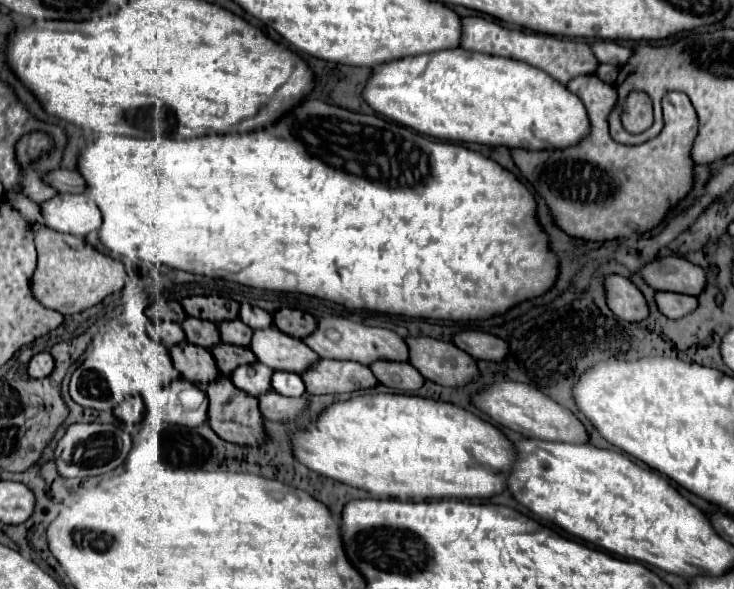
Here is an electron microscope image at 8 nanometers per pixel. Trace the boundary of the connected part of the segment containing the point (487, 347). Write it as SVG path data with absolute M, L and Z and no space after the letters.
M462 331L462 333L456 333L454 335L454 345L464 349L474 359L494 361L494 363L504 361L508 357L508 353L510 353L506 341L502 341L500 337L482 333L482 331Z

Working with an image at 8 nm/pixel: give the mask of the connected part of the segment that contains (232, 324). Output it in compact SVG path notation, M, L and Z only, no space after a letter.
M240 319L236 321L224 321L218 325L220 329L220 337L224 343L230 345L242 345L242 347L250 347L250 339L252 339L252 329L248 325L244 325Z

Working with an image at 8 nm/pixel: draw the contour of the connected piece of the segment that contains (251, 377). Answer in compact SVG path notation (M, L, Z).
M254 363L254 365L242 365L238 367L230 381L242 389L242 391L250 391L250 395L258 397L262 395L262 391L270 391L272 385L270 385L270 377L272 377L274 371L270 371L270 367L262 365L262 363Z

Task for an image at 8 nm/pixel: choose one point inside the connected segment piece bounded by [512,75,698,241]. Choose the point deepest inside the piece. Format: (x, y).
(599, 190)

